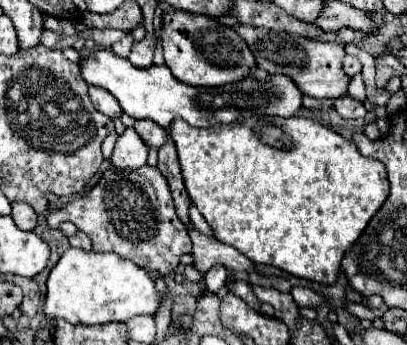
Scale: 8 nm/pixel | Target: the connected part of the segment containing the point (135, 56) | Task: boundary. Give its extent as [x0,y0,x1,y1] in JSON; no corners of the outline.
[128,37,156,69]

